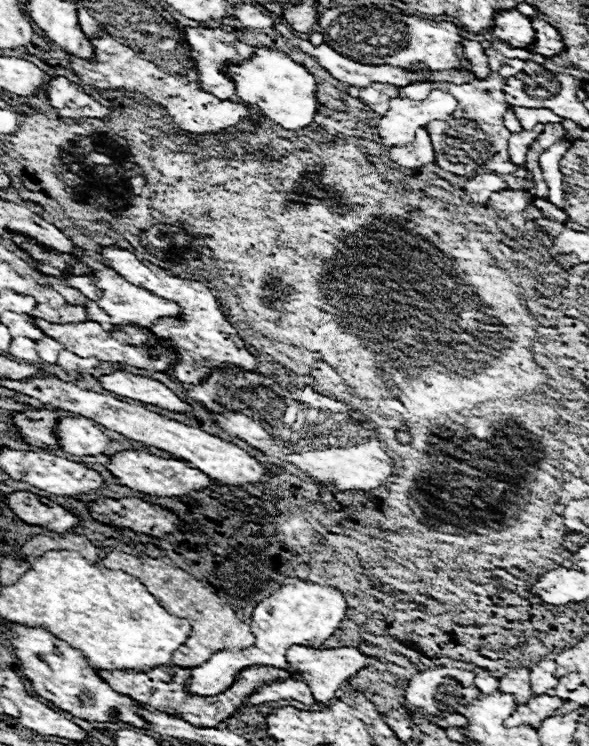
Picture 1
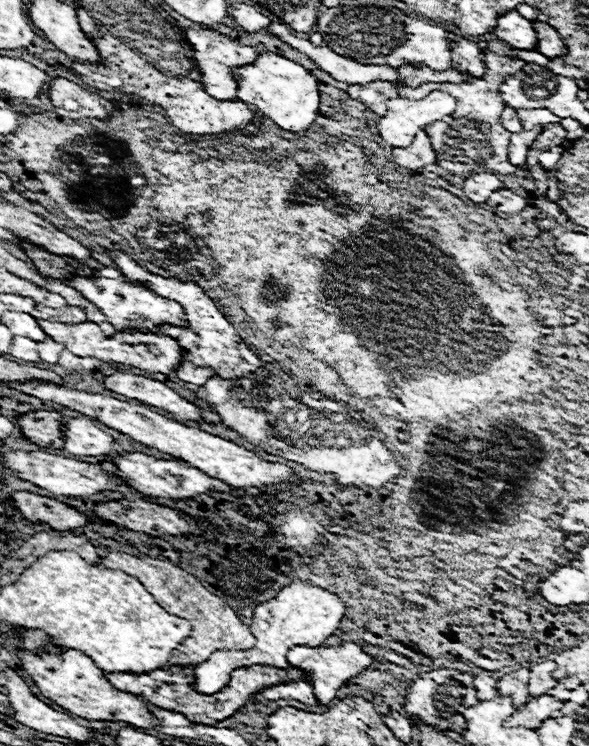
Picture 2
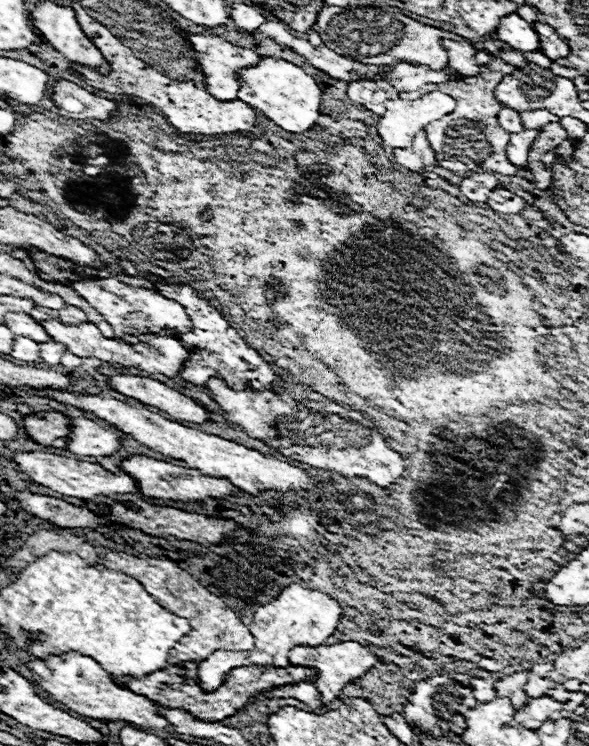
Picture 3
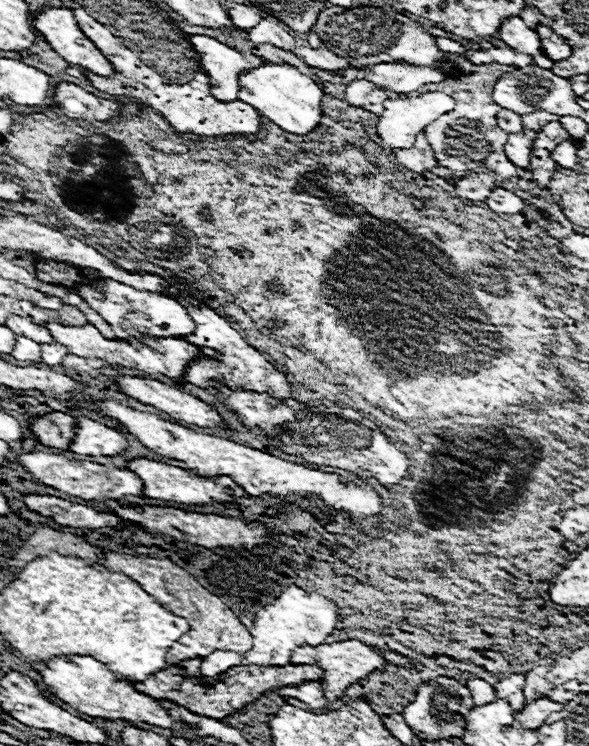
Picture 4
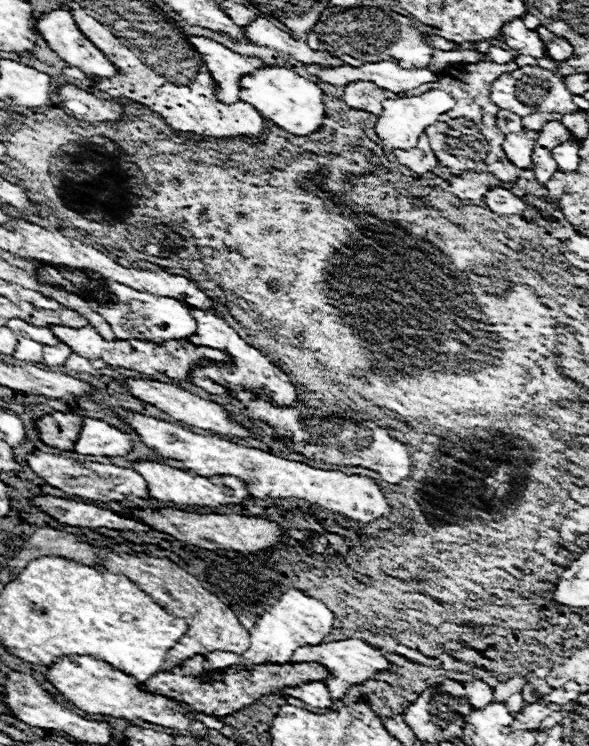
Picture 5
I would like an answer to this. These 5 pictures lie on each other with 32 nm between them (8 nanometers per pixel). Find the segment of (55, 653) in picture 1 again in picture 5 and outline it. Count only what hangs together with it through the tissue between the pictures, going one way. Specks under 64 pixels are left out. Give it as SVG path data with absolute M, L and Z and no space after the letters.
M74 654L74 656L58 658L50 666L46 666L44 680L50 682L64 700L68 700L72 706L88 714L104 714L104 716L126 718L126 720L144 720L150 724L176 728L176 730L202 730L204 728L200 722L190 722L182 714L182 704L178 704L176 700L152 696L140 690L138 680L122 674L120 670L112 670L108 664L94 660L92 656Z

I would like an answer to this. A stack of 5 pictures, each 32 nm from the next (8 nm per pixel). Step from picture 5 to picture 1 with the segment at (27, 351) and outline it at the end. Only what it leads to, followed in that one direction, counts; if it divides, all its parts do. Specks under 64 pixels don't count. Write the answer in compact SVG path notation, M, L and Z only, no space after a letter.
M14 338L10 344L10 354L24 360L24 362L30 362L30 364L42 362L36 354L36 342L30 338Z

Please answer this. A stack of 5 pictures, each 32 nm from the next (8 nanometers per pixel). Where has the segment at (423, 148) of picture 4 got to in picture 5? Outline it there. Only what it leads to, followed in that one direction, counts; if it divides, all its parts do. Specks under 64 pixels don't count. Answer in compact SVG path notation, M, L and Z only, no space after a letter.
M422 134L418 138L418 144L416 148L410 148L410 150L396 150L394 156L398 158L398 162L406 168L410 168L412 172L416 174L424 174L424 172L432 172L436 166L438 166L438 160L430 148L430 142L428 142L428 136Z

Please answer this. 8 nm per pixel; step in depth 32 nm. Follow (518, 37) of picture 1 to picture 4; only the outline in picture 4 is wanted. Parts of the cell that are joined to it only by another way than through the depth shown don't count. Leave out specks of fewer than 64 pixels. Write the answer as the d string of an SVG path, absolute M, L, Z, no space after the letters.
M512 16L512 18L502 20L496 38L506 42L510 48L514 48L522 54L542 54L540 38L538 38L536 30L528 28L520 16Z

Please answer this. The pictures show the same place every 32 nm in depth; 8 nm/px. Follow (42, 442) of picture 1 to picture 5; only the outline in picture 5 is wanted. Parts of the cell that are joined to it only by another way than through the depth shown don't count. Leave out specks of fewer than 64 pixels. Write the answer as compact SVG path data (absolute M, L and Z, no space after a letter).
M54 412L46 414L36 422L36 430L40 434L40 440L46 446L60 448L60 450L72 450L72 444L78 438L80 432L80 416L76 414L64 414Z

